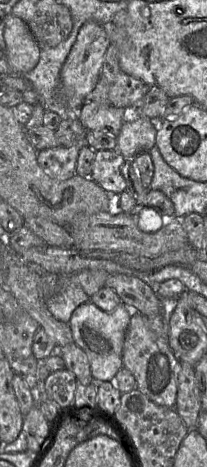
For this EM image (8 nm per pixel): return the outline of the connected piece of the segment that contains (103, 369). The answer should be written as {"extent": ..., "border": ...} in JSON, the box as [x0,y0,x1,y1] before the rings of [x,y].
{"extent":[68,301,132,383],"border":[[[91,301],[80,305],[73,311],[68,325],[71,329],[74,343],[88,357],[91,375],[95,383],[114,382],[115,375],[124,367],[123,346],[132,312],[123,304],[112,312],[105,312]]]}

